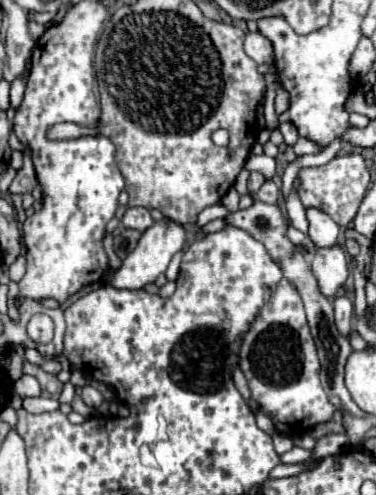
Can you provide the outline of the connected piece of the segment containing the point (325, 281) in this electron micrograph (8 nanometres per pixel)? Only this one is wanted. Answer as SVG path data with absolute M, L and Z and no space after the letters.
M340 245L318 249L312 261L312 271L318 279L320 291L328 297L334 297L349 273L349 260Z

